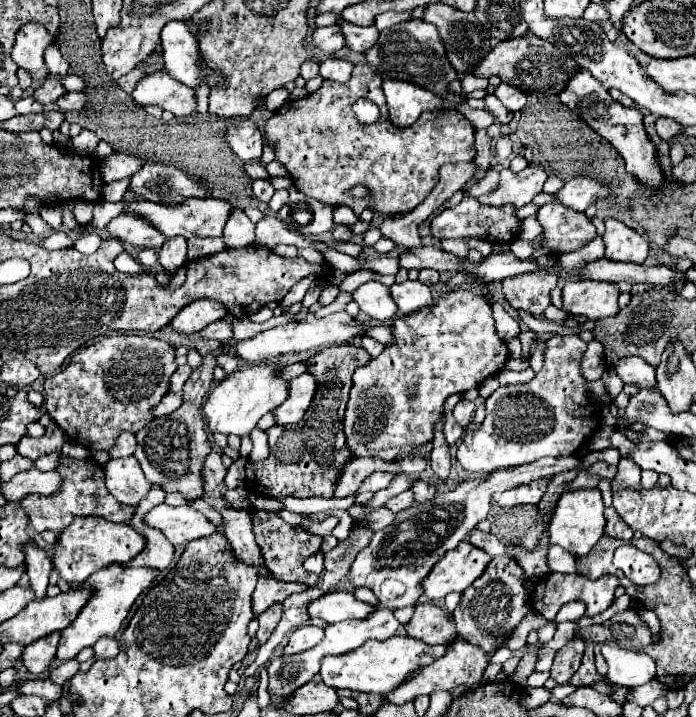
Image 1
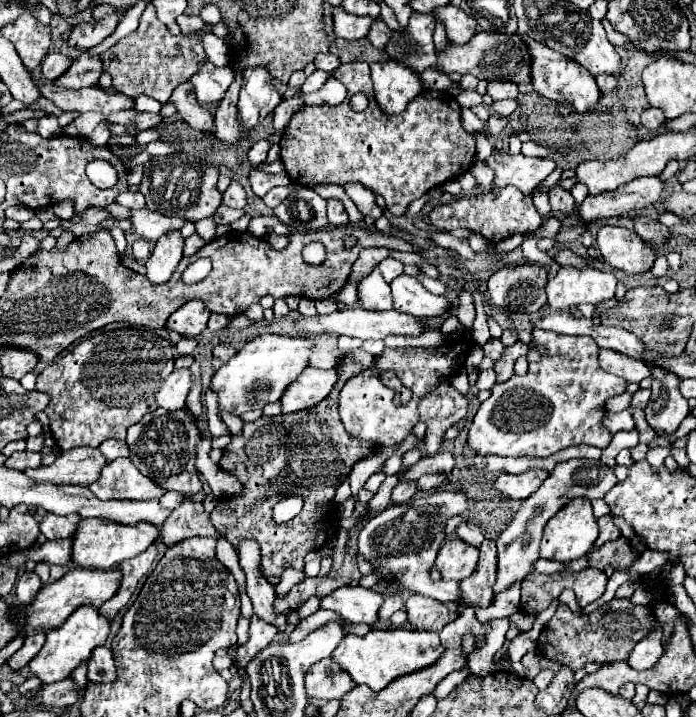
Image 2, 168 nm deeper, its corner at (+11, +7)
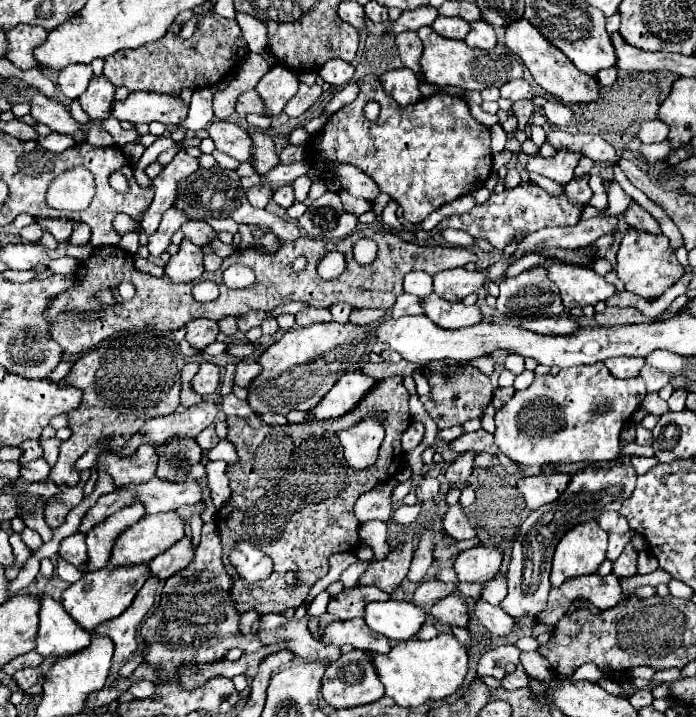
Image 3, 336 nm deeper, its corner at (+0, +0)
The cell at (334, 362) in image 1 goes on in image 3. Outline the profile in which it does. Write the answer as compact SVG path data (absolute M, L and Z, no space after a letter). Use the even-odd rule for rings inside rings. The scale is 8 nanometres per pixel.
M400 375L380 379L370 393L380 395L380 403L358 403L358 407L340 419L314 419L300 425L264 425L256 413L226 419L228 439L238 451L238 461L226 469L232 497L218 509L216 527L224 545L224 565L236 581L232 593L236 595L236 603L240 603L240 611L260 607L260 599L288 599L288 603L302 603L310 587L328 573L328 557L336 551L354 551L358 547L360 523L354 517L352 507L362 493L370 491L378 481L394 477L402 467L404 453L400 449L400 433L402 423L404 429L410 423L408 403L392 403L392 399L396 401L400 397L406 397L406 401L410 399ZM374 407L392 413L392 449L380 449L378 461L372 467L356 471L344 463L338 431L356 423ZM240 541L252 543L272 559L274 569L268 579L246 583L230 565L228 555ZM286 571L298 571L302 585L286 585Z

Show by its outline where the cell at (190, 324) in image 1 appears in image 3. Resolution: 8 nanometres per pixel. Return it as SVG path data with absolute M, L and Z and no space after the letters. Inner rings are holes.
M204 317L202 319L194 319L192 323L188 323L186 331L188 331L186 333L186 341L194 349L204 349L206 345L214 343L218 333L220 333L218 325L214 321L210 321L210 319L204 319Z

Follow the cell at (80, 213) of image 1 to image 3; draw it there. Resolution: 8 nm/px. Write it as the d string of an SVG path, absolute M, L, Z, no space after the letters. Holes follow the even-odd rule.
M74 221L74 231L70 235L70 241L74 245L86 245L90 241L90 231L88 231L88 225L86 223L80 223L80 221Z

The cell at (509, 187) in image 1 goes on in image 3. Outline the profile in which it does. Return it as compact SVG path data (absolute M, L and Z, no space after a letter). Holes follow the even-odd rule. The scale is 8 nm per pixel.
M558 151L558 155L552 159L542 159L540 155L534 155L526 163L526 171L544 175L560 185L566 185L574 177L574 167L578 165L578 159L580 155L568 151Z

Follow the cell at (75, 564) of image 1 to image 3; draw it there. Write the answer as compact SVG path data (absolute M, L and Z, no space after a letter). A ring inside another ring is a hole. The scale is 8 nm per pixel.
M176 511L172 513L160 513L160 515L146 515L142 517L138 523L134 523L132 527L124 529L112 547L112 555L110 555L110 565L112 567L126 567L126 565L140 565L140 563L148 563L152 561L156 555L164 553L168 547L172 547L176 541L180 541L184 537L184 525L178 519Z

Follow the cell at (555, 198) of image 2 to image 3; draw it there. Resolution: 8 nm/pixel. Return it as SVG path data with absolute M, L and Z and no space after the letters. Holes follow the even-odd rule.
M580 177L580 179L572 179L568 185L566 185L566 197L572 201L572 203L578 203L578 205L588 205L590 199L592 199L592 189L588 187L588 177Z

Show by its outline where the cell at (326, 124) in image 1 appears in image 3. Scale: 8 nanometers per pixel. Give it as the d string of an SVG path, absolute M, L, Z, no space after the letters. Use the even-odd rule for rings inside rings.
M366 75L358 81L360 93L354 103L342 107L336 111L324 129L312 137L310 151L308 151L308 161L310 167L318 173L322 181L334 181L336 173L334 167L338 163L348 163L370 175L376 185L380 187L382 193L386 193L392 201L396 201L404 209L404 219L410 223L420 223L424 221L434 209L442 207L444 203L450 203L472 189L480 189L490 171L492 171L492 151L490 151L490 131L488 127L480 125L472 115L468 105L464 103L462 97L456 95L446 95L446 93L436 93L432 97L420 99L416 105L408 109L396 107L396 101L392 101L380 83L376 75ZM368 101L378 101L382 111L376 123L370 123L364 119L364 105Z

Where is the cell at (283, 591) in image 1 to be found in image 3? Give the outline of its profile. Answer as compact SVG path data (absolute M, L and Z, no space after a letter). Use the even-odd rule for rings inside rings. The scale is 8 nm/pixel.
M356 585L350 589L344 589L340 595L332 597L328 607L326 607L326 615L334 617L338 621L344 619L352 619L352 617L362 617L364 605L370 601L384 601L388 599L388 593L380 591L378 587L366 587L366 585Z

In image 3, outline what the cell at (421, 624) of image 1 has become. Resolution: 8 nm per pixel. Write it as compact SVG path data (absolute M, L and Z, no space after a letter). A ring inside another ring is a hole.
M448 595L446 599L438 599L430 609L430 615L434 617L436 623L450 625L450 627L466 627L468 613L470 613L470 609L468 609L466 601L456 595Z

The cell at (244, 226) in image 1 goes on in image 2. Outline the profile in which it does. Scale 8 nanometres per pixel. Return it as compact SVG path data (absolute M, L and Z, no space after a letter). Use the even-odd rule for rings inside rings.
M231 184L225 192L223 192L223 204L229 208L243 208L247 204L247 194L243 190L241 184Z

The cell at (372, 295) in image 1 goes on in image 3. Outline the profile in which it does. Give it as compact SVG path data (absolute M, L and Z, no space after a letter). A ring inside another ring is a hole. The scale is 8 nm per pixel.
M402 293L394 307L390 309L390 315L392 317L404 317L404 315L420 315L422 313L422 307L420 307L420 299L414 297L414 295L408 295L408 293Z

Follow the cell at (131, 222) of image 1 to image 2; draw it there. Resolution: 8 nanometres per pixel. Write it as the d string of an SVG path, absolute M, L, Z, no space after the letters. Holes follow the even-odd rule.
M147 208L143 210L133 210L131 212L131 222L133 222L133 234L145 240L157 240L163 234L171 232L171 230L181 230L183 224L187 222L185 218L171 218L171 216L163 216L157 212L149 212Z

